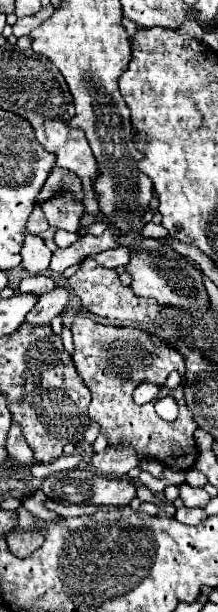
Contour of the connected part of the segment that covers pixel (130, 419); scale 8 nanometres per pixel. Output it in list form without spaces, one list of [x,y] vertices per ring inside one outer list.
[[[77,317],[71,323],[75,343],[75,367],[83,383],[91,391],[89,417],[101,425],[101,433],[107,435],[109,445],[131,445],[143,457],[153,457],[167,467],[187,471],[197,459],[197,447],[193,433],[197,423],[183,399],[183,385],[177,387],[179,415],[173,423],[163,421],[155,413],[155,403],[135,405],[131,395],[141,383],[165,385],[165,379],[175,369],[185,369],[183,357],[175,349],[167,349],[159,339],[153,339],[147,331],[135,327],[107,327],[97,325],[89,317]]]

